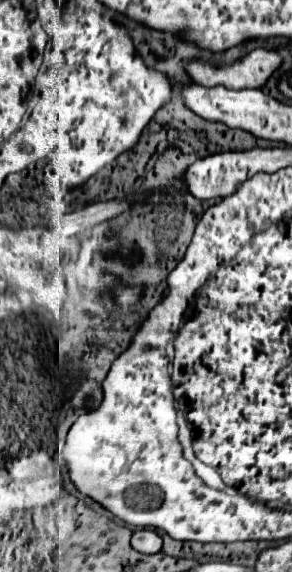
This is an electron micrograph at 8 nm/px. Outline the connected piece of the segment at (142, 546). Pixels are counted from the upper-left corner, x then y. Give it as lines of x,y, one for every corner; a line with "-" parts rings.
138,530
132,534
132,548
144,554
154,554
162,550
162,538
154,530

